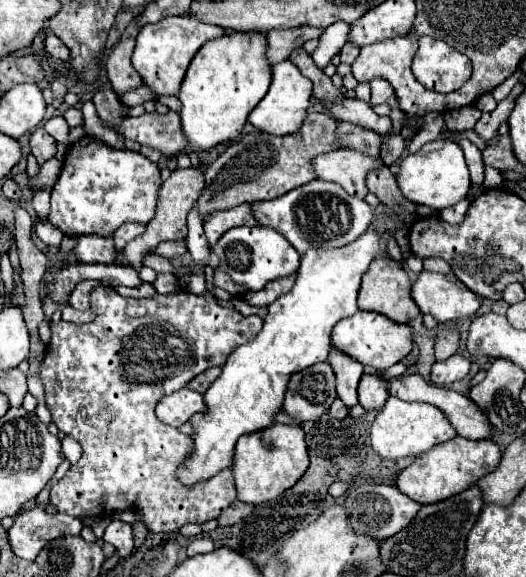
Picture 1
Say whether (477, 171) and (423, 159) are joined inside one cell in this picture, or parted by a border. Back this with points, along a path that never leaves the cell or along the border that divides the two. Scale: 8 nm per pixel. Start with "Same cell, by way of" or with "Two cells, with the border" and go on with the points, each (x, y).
Two cells, with the border (440, 138), (455, 141), (455, 143), (458, 143), (460, 145), (460, 148), (463, 150), (470, 171), (470, 180), (472, 181), (472, 184)

